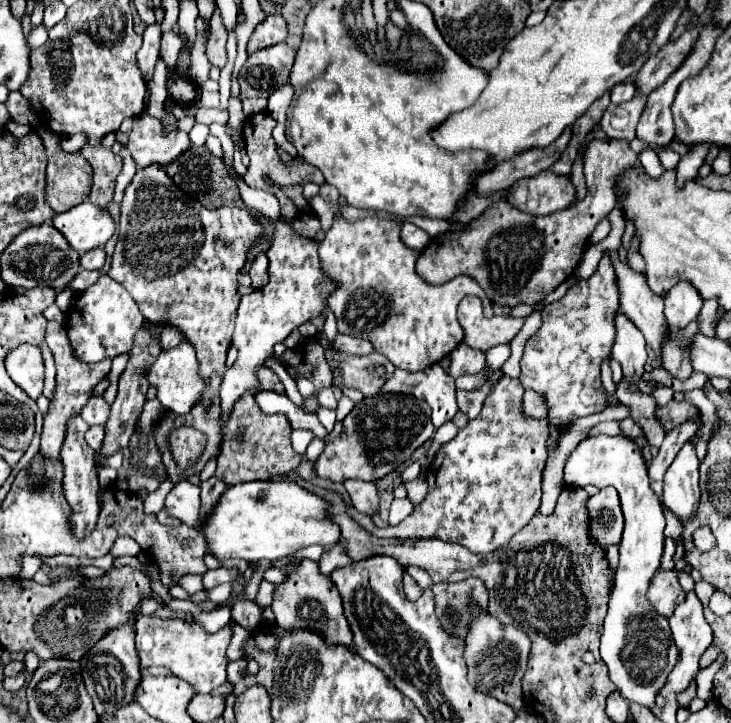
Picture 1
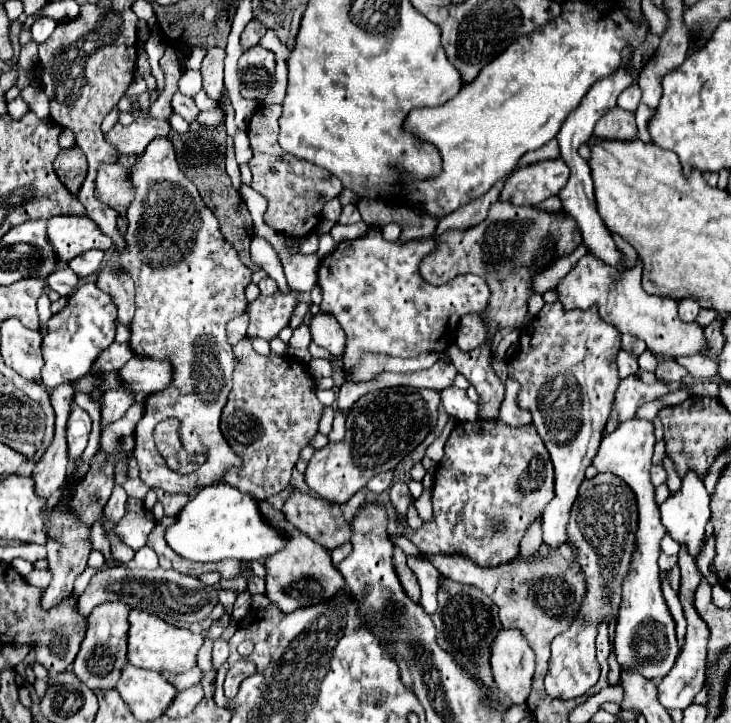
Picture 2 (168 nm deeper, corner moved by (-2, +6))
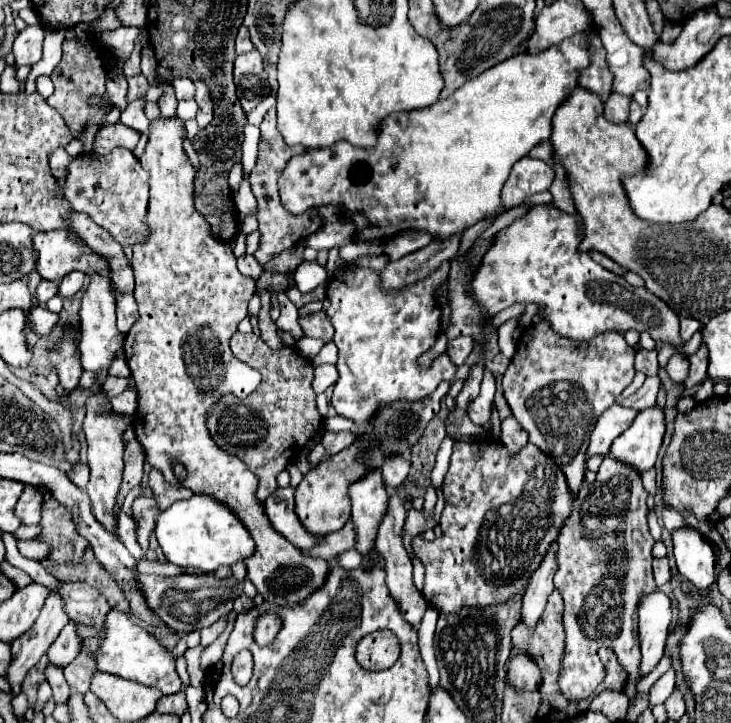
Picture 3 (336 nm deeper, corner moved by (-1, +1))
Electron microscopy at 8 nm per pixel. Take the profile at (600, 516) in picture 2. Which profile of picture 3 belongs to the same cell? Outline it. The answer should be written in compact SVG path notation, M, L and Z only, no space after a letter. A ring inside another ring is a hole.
M605 458L599 466L597 480L589 486L581 486L571 516L565 520L561 534L557 538L557 562L559 570L555 574L555 588L563 594L565 600L565 654L561 658L559 668L559 688L561 694L571 700L579 702L585 700L605 678L605 668L597 656L601 646L613 648L619 664L627 672L627 684L639 684L641 680L641 654L637 644L637 600L643 592L653 592L655 582L651 574L651 548L653 538L647 526L649 508L645 504L647 492L641 484L641 476L625 464L617 464L613 458Z

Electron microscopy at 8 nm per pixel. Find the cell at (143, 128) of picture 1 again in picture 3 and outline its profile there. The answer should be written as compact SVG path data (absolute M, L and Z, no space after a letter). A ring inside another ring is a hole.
M121 122L111 124L101 128L101 132L97 132L97 144L95 144L95 152L97 154L109 154L113 148L127 148L133 150L139 142L141 134Z

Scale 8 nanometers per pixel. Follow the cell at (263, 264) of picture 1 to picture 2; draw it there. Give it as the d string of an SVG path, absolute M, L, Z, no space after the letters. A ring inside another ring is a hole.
M254 237L252 245L250 245L250 255L268 273L268 277L276 279L280 291L290 291L288 283L286 283L286 277L282 273L282 263L280 263L276 251L270 247L270 243L266 239Z

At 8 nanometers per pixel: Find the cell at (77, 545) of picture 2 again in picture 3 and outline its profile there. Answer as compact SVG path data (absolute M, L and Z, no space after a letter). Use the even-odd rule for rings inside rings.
M53 590L47 596L35 624L11 644L13 664L9 666L7 680L13 686L13 694L19 694L25 674L41 660L41 656L47 652L47 648L51 646L51 642L57 638L57 634L67 622L69 618L65 616L63 596L57 590Z

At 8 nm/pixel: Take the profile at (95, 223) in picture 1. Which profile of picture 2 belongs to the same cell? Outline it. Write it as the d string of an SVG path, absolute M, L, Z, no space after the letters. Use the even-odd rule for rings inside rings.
M54 217L48 219L46 235L58 255L58 263L68 263L76 255L86 253L90 249L108 251L112 247L112 239L102 235L96 223L88 217Z

